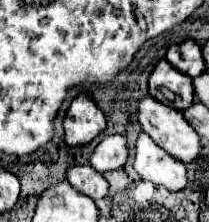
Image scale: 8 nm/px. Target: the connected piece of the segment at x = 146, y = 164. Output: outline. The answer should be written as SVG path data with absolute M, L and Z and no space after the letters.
M141 132L137 140L133 166L143 180L151 180L155 186L163 186L171 192L179 192L187 186L185 164L163 152L145 132Z

